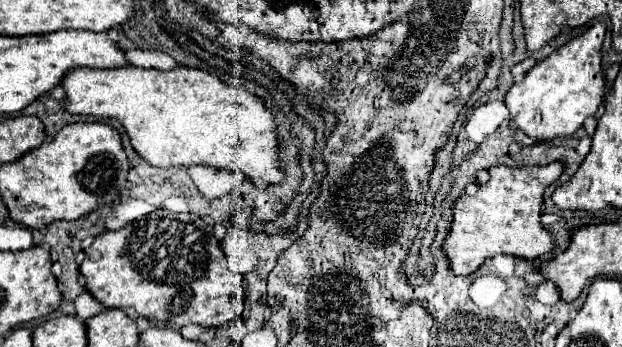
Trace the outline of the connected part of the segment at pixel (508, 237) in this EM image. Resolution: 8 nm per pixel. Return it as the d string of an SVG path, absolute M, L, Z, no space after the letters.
M552 162L548 166L510 168L494 166L488 170L490 180L478 186L476 196L462 196L454 206L454 218L446 236L444 252L450 260L450 270L460 276L476 272L488 258L496 254L508 254L524 260L536 260L556 248L552 234L542 226L542 202L544 190L554 184L564 166Z

